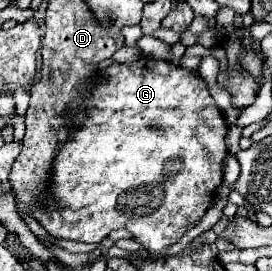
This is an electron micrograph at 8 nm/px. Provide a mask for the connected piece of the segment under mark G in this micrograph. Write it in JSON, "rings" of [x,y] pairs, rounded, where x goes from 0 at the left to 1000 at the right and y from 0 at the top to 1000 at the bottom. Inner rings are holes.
{"rings":[[[511,210],[504,225],[489,232],[415,232],[401,255],[386,262],[364,262],[349,277],[349,299],[357,314],[335,328],[335,358],[327,365],[290,365],[290,373],[268,373],[254,387],[254,424],[268,432],[261,461],[290,469],[290,483],[276,491],[276,506],[261,506],[224,550],[217,565],[202,572],[202,594],[195,594],[195,653],[188,653],[188,727],[195,742],[224,764],[224,779],[165,779],[165,764],[129,764],[114,771],[121,779],[121,801],[165,838],[165,852],[180,867],[195,867],[202,882],[261,882],[261,889],[305,889],[305,897],[364,897],[371,882],[386,882],[415,845],[467,845],[489,882],[548,934],[599,934],[614,911],[643,904],[695,845],[710,845],[739,801],[754,793],[754,779],[783,756],[790,742],[790,705],[798,690],[813,683],[820,668],[820,601],[827,601],[827,579],[842,572],[835,557],[835,528],[827,528],[827,506],[835,506],[835,446],[820,432],[820,417],[805,417],[805,395],[790,387],[776,343],[768,343],[768,321],[761,306],[732,284],[724,262],[695,262],[695,255],[673,255],[673,247],[636,247],[621,225],[585,225],[585,218],[563,218],[563,210]],[[386,269],[393,277],[393,306],[371,306],[364,299],[364,277]]]}

